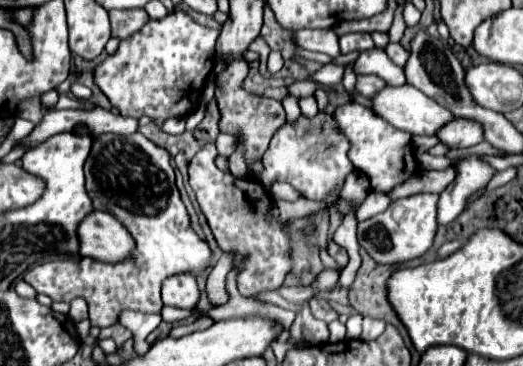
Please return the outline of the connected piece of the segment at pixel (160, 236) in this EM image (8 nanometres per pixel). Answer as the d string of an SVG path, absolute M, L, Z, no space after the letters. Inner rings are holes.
M99 134L93 136L93 148L85 162L85 178L87 178L87 192L93 200L95 210L103 210L113 214L119 222L127 226L127 230L133 234L137 248L133 250L129 260L109 264L109 262L97 262L91 258L83 258L75 264L41 264L25 272L25 282L31 284L37 294L45 294L53 298L55 302L71 302L75 296L83 296L89 304L89 320L91 326L107 328L119 320L119 316L125 310L135 312L161 312L161 286L163 280L175 274L193 274L199 278L211 268L213 262L213 250L209 248L207 240L201 240L189 220L189 212L179 196L179 190L175 186L175 172L169 164L171 156L165 148L153 144L143 134L133 136L117 136L117 134Z

